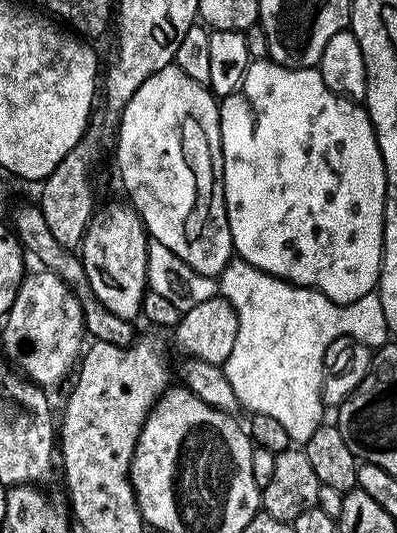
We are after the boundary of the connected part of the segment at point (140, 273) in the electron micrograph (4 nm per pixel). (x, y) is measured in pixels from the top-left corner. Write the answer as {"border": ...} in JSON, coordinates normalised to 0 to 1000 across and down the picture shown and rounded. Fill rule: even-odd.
{"border":[[[322,377],[247,386],[204,448],[199,480],[219,527],[259,574],[300,597],[335,602],[358,589],[358,568],[370,548],[375,456],[365,418]]]}

